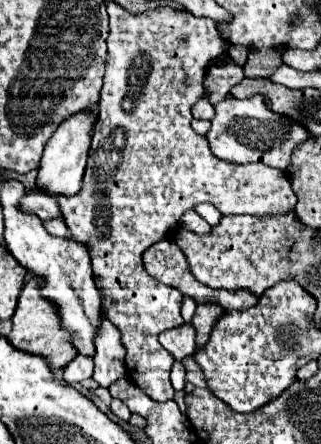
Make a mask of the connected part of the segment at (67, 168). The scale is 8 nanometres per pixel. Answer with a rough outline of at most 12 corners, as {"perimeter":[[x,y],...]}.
{"perimeter":[[94,112],[68,116],[48,140],[36,186],[80,190]]}

